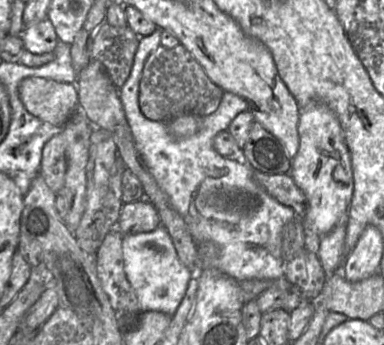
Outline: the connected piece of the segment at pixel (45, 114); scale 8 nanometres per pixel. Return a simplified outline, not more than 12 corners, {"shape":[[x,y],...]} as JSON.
{"shape":[[29,77],[18,92],[30,114],[56,127],[78,110],[75,84]]}

